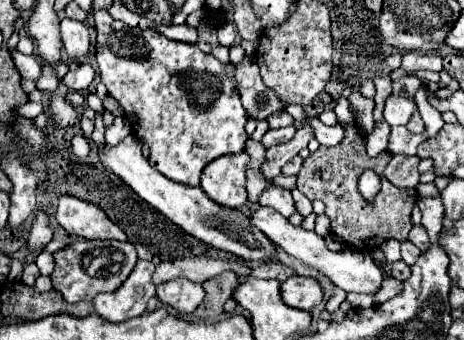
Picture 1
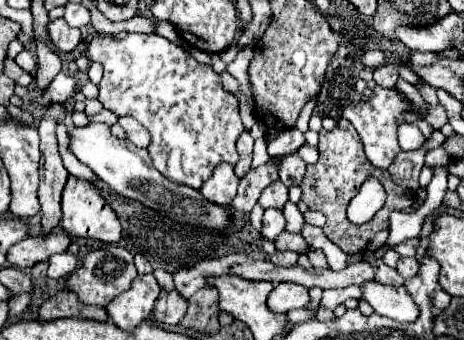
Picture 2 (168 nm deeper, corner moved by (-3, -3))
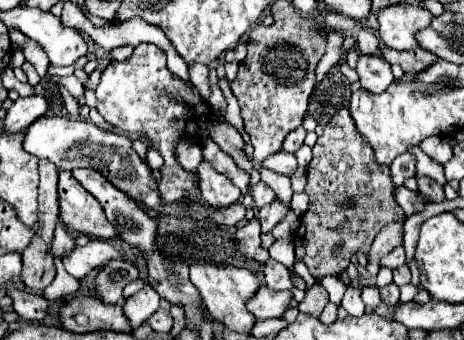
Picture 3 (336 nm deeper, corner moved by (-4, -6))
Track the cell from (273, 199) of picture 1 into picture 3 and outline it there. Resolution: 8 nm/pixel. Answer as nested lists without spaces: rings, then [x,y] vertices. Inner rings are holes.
[[[263,182],[251,186],[251,196],[253,196],[253,202],[257,208],[263,208],[265,204],[271,204],[275,200],[275,192]]]

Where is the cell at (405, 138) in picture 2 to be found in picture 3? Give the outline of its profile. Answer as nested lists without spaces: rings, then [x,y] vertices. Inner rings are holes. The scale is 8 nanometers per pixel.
[[[419,146],[413,148],[413,154],[417,158],[417,174],[429,176],[429,178],[437,178],[437,162],[431,160]]]

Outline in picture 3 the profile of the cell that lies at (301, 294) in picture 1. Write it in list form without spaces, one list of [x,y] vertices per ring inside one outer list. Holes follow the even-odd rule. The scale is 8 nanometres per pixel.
[[[259,286],[257,292],[247,300],[247,308],[257,320],[279,318],[289,308],[291,298],[293,298],[293,294],[289,290],[275,292],[267,286]]]

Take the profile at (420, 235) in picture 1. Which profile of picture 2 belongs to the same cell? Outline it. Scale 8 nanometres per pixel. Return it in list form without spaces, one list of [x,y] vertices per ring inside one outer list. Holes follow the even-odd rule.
[[[416,237],[416,239],[408,239],[408,241],[400,243],[400,245],[396,245],[394,249],[396,249],[402,257],[414,257],[416,251],[418,251],[418,247],[420,247],[420,239]]]

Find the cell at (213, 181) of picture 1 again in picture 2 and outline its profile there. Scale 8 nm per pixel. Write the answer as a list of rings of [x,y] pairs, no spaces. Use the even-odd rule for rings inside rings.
[[[220,163],[212,177],[208,181],[204,181],[202,185],[202,195],[216,203],[216,205],[230,205],[232,197],[236,197],[236,189],[238,189],[240,179],[234,175],[234,165],[228,163]]]

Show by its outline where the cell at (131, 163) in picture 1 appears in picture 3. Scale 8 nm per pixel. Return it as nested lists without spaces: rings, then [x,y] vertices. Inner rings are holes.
[[[49,114],[43,116],[41,120],[35,120],[27,130],[25,130],[25,152],[33,154],[39,160],[49,160],[61,170],[73,170],[73,168],[93,168],[99,170],[107,180],[111,180],[113,186],[119,190],[127,192],[131,198],[143,202],[147,208],[153,210],[163,210],[175,216],[183,216],[185,210],[181,204],[161,204],[159,192],[157,192],[157,182],[151,176],[151,168],[141,162],[141,158],[133,150],[117,148],[111,146],[107,140],[111,138],[109,132],[99,130],[87,120],[75,120],[71,116],[57,116]]]

